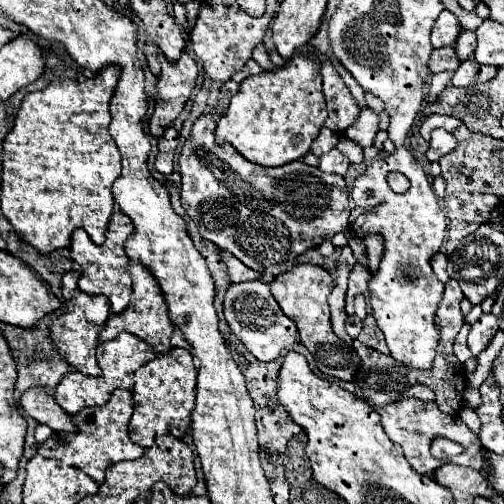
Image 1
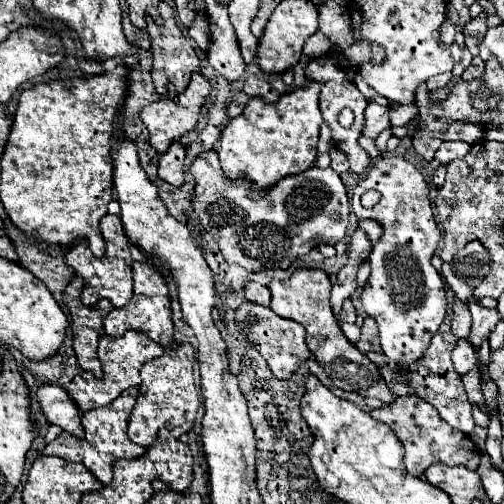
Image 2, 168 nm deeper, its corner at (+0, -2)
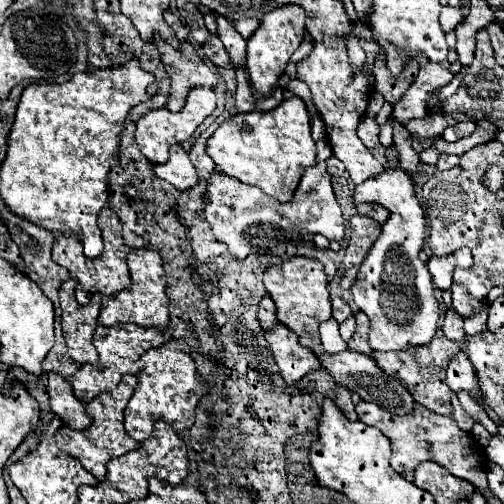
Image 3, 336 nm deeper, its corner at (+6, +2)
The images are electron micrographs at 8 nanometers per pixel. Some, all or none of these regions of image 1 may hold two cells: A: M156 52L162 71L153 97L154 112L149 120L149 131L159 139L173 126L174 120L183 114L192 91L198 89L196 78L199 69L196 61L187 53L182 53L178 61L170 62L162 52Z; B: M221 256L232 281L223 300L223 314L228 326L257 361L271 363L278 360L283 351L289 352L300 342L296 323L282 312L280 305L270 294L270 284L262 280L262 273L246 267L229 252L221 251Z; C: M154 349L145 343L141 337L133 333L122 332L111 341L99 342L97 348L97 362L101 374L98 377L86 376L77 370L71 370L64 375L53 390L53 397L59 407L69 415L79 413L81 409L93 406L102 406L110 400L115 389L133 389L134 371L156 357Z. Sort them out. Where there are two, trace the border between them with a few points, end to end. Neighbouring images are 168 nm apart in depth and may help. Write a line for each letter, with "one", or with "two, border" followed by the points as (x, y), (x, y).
A: one
B: two, border (261, 280), (255, 278), (232, 284)
C: one

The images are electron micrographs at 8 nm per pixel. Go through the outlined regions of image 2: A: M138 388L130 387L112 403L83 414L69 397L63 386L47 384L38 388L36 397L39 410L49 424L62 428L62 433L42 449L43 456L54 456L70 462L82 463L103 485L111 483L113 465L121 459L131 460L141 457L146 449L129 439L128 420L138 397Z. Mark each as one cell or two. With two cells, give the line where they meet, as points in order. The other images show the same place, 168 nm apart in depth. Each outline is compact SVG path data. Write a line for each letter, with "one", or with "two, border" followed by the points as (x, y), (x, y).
A: two, border (81, 414), (80, 424), (84, 432), (82, 438), (78, 438), (70, 432), (62, 432)

